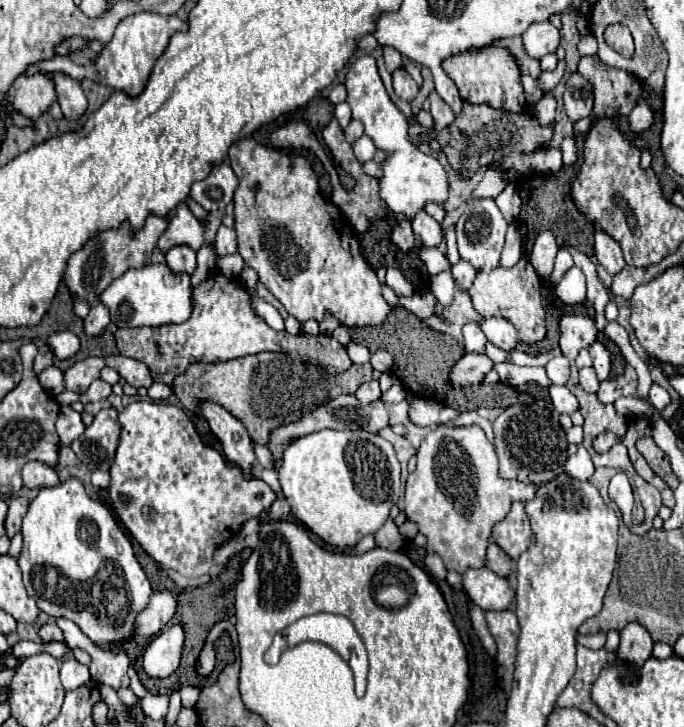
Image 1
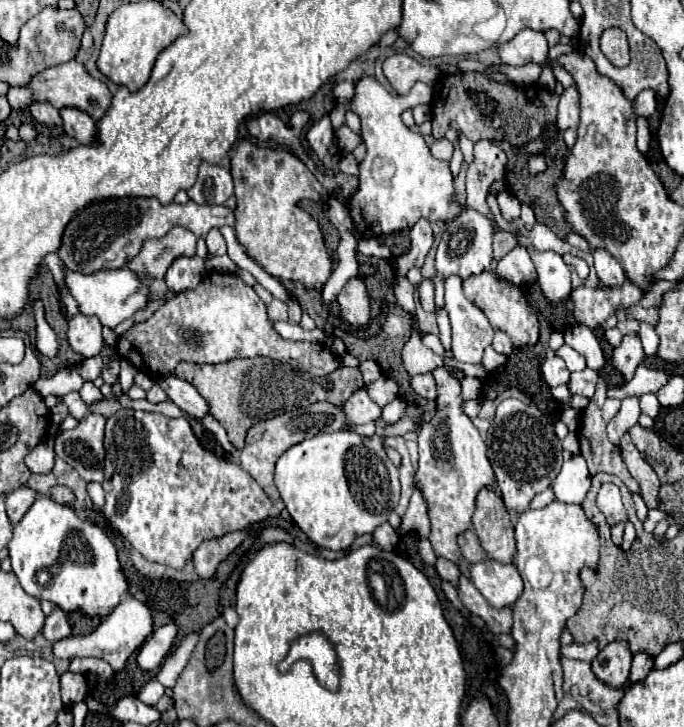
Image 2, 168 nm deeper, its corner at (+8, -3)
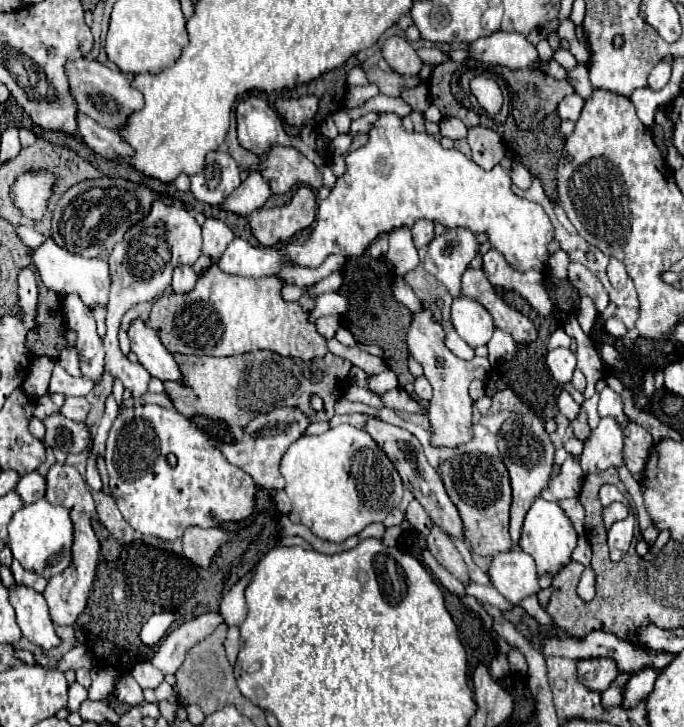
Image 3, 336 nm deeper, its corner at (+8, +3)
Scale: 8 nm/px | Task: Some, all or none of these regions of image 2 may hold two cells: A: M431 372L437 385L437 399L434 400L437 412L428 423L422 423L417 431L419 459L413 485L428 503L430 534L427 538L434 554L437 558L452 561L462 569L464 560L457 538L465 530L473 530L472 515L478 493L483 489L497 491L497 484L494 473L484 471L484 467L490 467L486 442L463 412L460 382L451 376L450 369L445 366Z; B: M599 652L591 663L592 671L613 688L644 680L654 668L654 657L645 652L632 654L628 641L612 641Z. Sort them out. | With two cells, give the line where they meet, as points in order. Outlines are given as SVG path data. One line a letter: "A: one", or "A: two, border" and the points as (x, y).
A: one
B: two, border (634, 654), (627, 678), (629, 682)

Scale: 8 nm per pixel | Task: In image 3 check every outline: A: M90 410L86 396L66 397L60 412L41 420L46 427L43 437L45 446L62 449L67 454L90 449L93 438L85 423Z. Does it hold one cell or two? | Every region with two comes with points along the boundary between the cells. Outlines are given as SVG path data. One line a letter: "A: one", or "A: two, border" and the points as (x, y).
A: two, border (58, 412), (72, 420), (84, 422)

